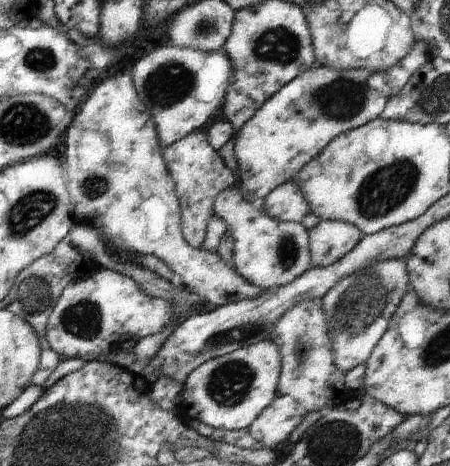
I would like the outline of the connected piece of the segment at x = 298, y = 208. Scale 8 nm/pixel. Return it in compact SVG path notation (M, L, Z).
M293 182L280 185L261 203L266 213L278 221L302 223L304 217L311 214L302 189Z

